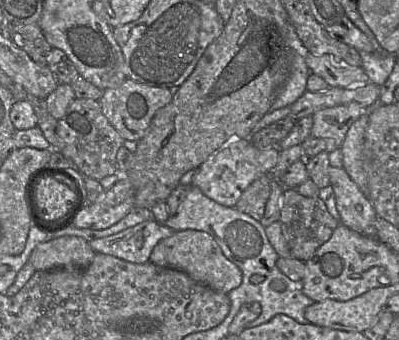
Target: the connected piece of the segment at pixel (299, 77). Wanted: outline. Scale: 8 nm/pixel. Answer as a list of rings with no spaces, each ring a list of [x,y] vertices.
[[[305,50],[293,51],[289,77],[272,103],[269,112],[290,107],[307,91],[307,81],[311,74],[306,64],[307,53],[309,52]]]

